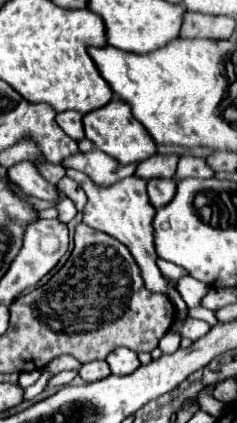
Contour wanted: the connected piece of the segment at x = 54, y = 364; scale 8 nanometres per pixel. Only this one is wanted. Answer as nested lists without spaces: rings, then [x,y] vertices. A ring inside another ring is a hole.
[[[61,355],[61,357],[55,357],[47,369],[53,371],[53,373],[61,373],[61,371],[67,371],[67,369],[79,369],[81,363],[75,359],[75,357],[69,357],[69,355]]]

